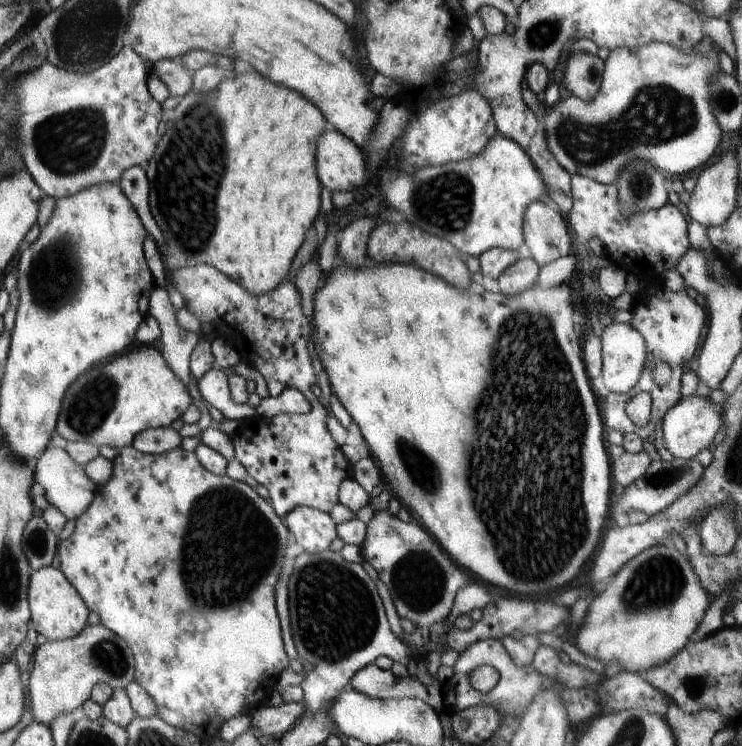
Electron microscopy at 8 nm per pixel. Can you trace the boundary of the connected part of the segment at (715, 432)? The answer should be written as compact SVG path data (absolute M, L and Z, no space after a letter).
M692 395L681 399L663 416L663 439L667 451L674 457L690 460L704 448L711 449L724 428L723 418L709 397Z

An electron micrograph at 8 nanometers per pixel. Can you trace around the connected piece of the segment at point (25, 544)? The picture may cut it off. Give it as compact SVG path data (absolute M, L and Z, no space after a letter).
M39 512L26 523L21 549L25 552L31 571L52 564L52 558L57 553L58 541L57 535L50 530Z

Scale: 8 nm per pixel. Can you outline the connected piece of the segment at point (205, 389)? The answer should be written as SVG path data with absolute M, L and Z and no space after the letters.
M216 366L198 379L198 388L202 398L220 410L226 418L238 416L238 421L241 423L254 415L247 407L240 412L237 411L237 405L231 397L227 374Z

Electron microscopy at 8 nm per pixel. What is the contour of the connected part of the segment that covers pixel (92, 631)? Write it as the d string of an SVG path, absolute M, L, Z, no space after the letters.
M86 625L82 632L63 641L46 641L36 647L32 664L26 677L26 689L29 690L29 708L33 722L46 725L63 714L78 714L84 702L91 698L95 684L104 683L114 689L125 689L135 680L135 660L130 647L122 637L110 632L104 625Z

